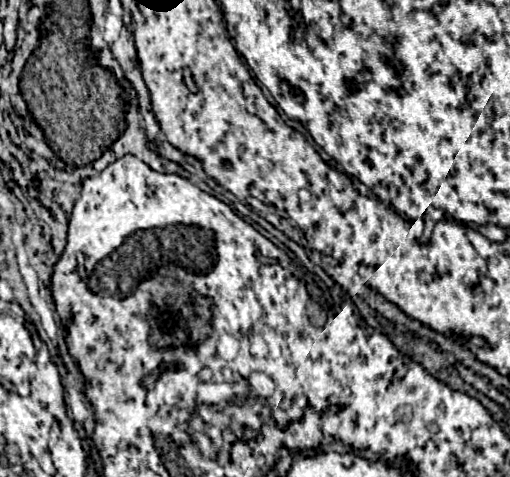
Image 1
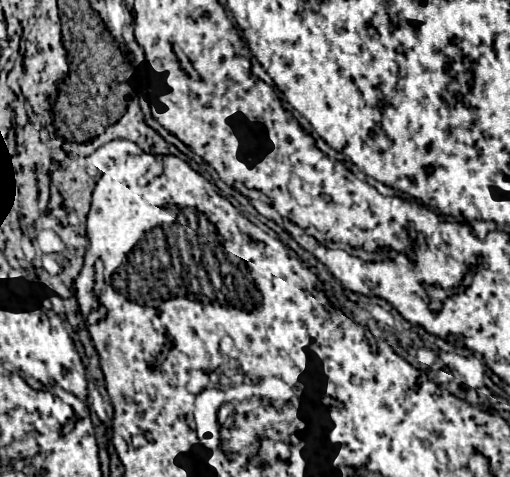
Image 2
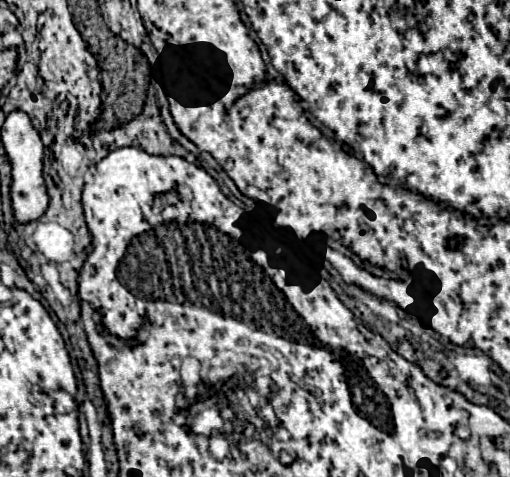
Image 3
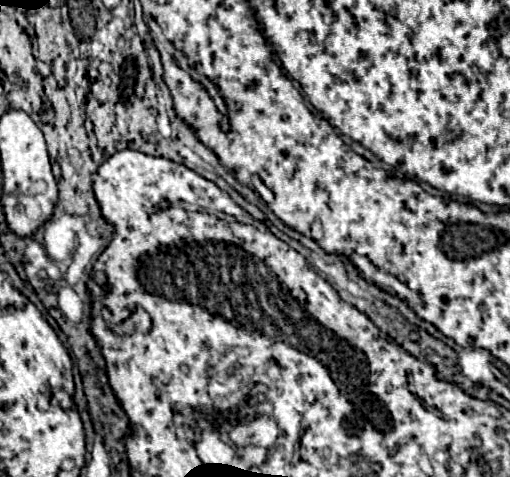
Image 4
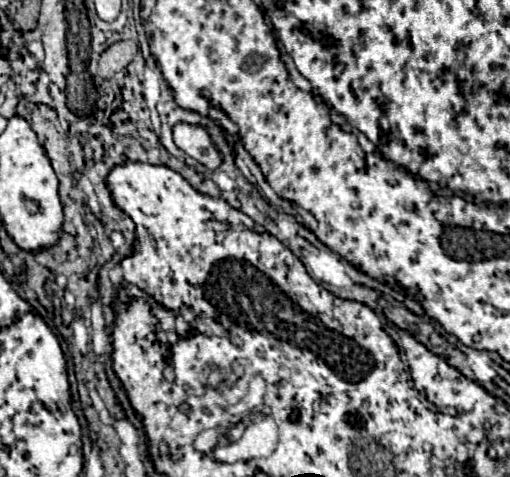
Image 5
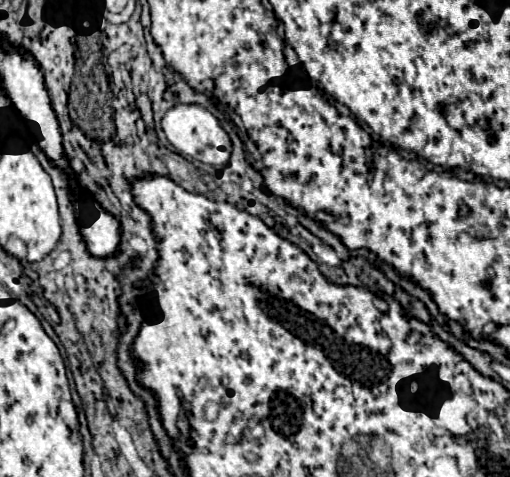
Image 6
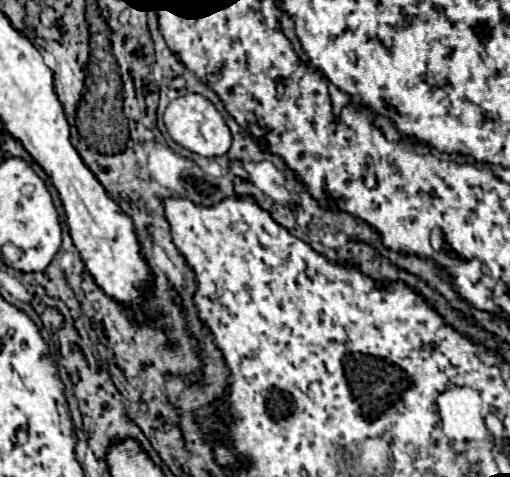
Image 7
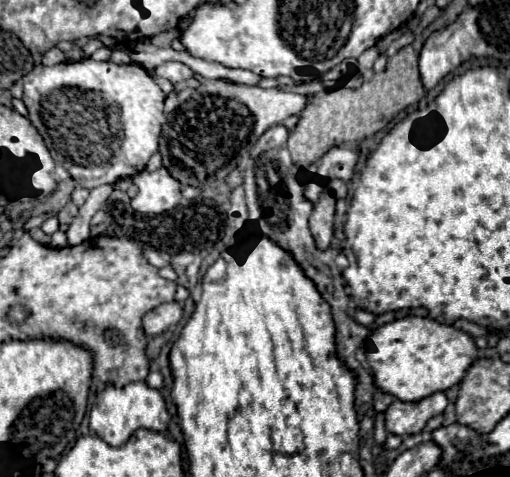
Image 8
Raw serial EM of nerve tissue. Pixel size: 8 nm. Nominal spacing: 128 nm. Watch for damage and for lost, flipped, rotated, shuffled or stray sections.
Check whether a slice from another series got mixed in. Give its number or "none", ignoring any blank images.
8

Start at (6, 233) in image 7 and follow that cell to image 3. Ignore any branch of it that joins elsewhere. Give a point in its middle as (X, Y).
(30, 198)

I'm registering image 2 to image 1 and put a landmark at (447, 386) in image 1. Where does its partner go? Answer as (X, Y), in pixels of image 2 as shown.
(461, 401)

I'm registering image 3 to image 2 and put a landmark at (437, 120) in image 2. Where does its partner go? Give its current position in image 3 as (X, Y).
(448, 127)

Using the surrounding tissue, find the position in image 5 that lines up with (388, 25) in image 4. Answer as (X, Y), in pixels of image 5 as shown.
(390, 21)

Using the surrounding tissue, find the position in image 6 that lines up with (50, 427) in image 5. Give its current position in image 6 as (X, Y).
(55, 425)

